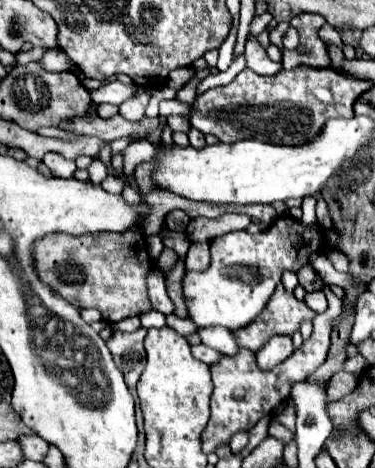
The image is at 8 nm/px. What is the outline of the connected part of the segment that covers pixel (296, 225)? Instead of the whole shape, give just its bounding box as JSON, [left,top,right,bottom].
[183,215,323,329]

